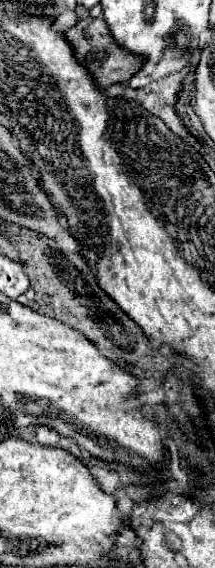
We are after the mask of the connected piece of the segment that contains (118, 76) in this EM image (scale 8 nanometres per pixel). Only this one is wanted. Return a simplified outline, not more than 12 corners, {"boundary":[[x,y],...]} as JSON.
{"boundary":[[104,18],[66,30],[78,62],[104,90],[130,80],[140,56],[124,52]]}

